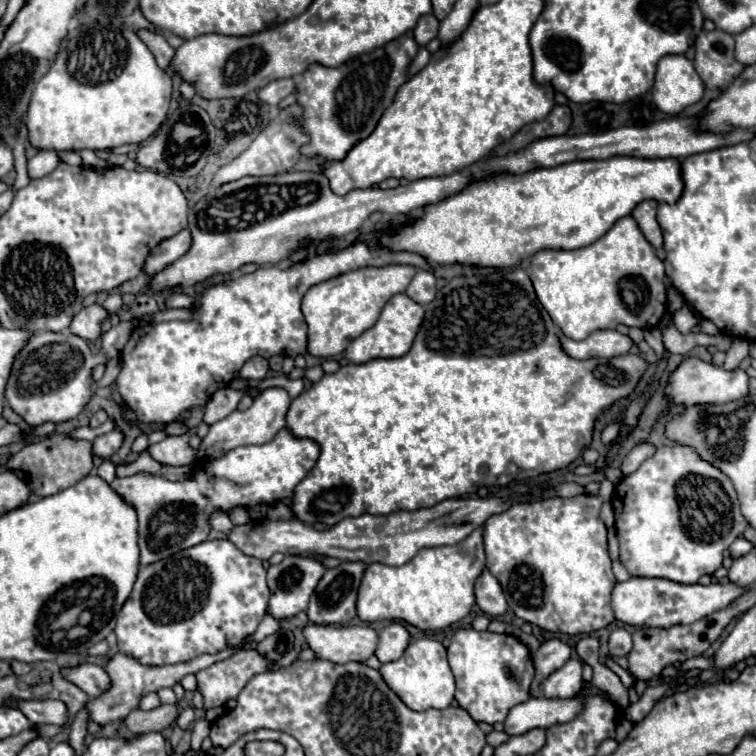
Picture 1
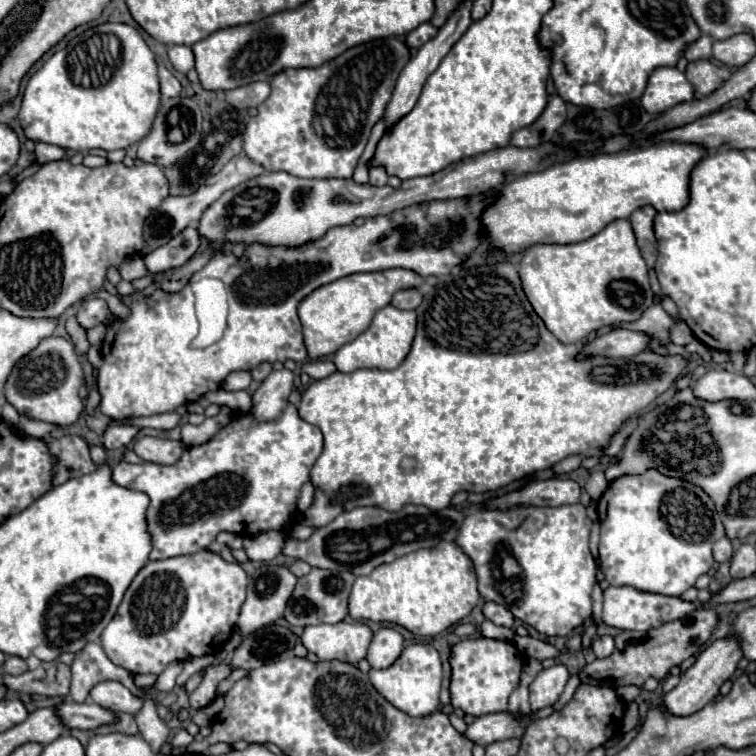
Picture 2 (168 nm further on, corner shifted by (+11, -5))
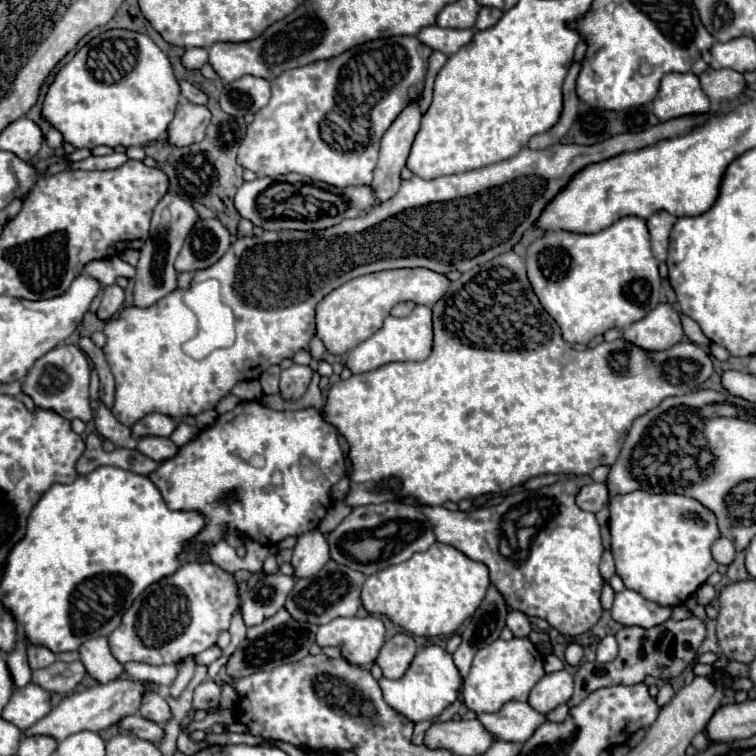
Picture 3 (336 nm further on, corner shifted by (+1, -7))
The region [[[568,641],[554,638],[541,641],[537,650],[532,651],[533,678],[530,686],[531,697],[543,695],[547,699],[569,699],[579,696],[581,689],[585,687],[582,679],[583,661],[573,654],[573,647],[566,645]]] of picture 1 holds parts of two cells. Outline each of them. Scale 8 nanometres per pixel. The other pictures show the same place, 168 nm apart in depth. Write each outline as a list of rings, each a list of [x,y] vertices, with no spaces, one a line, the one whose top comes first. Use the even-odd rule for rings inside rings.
[[[554,638],[546,641],[541,641],[537,650],[532,651],[533,658],[533,678],[530,686],[531,697],[538,697],[542,695],[541,686],[544,680],[550,674],[557,671],[571,659],[573,655],[573,647],[566,645],[568,641]]]
[[[572,655],[557,671],[550,674],[541,686],[542,695],[547,699],[569,699],[579,696],[585,687],[582,679],[583,661]]]

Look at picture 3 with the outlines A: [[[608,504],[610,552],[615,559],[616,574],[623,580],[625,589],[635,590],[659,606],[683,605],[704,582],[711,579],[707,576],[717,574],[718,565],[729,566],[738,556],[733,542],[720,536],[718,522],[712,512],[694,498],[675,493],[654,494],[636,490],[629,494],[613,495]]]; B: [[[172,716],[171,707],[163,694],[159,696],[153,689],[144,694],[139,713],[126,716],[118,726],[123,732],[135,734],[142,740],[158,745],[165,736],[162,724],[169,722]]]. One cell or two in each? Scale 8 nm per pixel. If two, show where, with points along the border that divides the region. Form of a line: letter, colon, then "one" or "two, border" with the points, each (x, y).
A: two, border (720, 537), (709, 548), (712, 558), (718, 564)
B: two, border (139, 712), (144, 717), (161, 725)

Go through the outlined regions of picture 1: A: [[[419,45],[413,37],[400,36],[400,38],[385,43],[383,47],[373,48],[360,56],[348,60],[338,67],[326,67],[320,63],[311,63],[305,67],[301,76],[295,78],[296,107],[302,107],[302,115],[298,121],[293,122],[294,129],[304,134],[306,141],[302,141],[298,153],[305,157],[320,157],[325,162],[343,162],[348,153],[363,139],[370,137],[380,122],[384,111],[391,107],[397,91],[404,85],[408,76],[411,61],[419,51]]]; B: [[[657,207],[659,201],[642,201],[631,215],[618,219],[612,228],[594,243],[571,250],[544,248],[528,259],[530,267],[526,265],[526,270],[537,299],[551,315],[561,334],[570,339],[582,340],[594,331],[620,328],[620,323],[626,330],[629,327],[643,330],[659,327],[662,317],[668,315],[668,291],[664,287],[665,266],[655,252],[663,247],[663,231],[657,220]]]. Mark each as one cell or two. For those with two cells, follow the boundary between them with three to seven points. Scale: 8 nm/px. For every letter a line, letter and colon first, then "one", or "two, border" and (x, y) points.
A: one
B: two, border (631, 215), (643, 236), (655, 249)

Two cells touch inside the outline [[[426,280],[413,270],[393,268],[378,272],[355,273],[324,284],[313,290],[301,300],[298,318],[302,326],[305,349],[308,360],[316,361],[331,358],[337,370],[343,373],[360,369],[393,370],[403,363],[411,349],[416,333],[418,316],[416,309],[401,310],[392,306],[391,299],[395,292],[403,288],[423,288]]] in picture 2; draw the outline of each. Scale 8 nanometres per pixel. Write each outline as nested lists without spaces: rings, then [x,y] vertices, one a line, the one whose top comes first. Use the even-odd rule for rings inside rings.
[[[393,268],[378,272],[355,273],[324,284],[301,300],[298,318],[302,326],[308,360],[328,359],[353,342],[371,325],[375,313],[391,303],[395,292],[403,288],[423,288],[426,280],[413,270]]]
[[[388,304],[375,313],[371,325],[359,334],[353,342],[339,348],[331,358],[337,370],[343,373],[360,369],[393,370],[403,363],[411,349],[416,333],[418,316],[416,309],[401,310]]]

